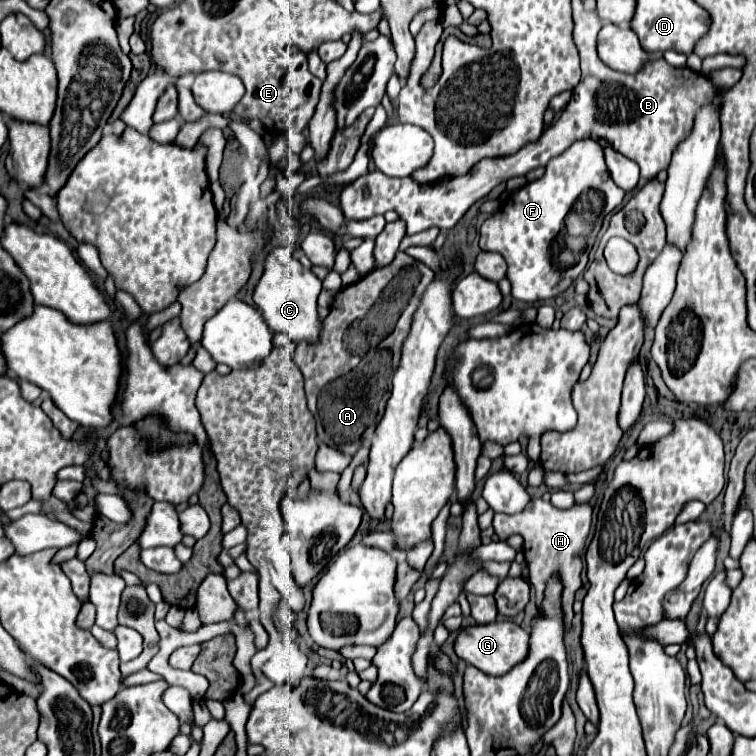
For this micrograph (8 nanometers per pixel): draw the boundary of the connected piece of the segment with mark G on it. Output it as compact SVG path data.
M493 621L487 625L469 625L459 629L455 639L455 653L469 665L477 667L487 675L505 675L513 663L525 659L525 651L529 651L529 633L523 631L513 621Z

